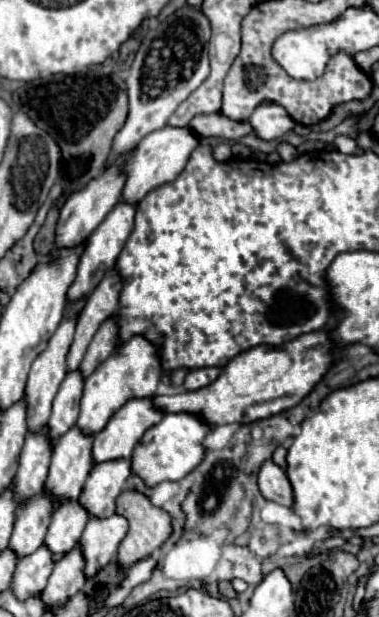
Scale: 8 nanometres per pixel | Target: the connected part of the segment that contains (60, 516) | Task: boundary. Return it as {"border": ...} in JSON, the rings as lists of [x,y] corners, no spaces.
{"border":[[[65,502],[61,508],[53,512],[47,536],[45,536],[45,546],[49,548],[53,562],[59,562],[65,558],[67,552],[73,550],[73,546],[79,542],[81,532],[87,524],[89,516],[81,508],[81,504],[75,502]]]}

